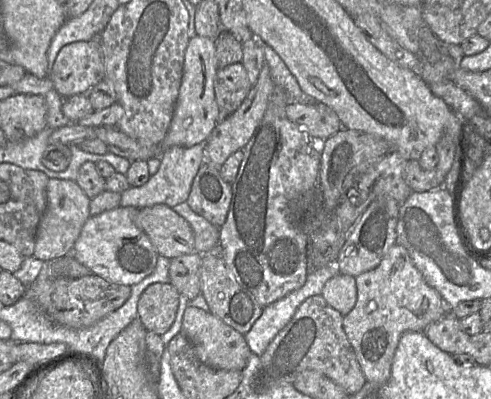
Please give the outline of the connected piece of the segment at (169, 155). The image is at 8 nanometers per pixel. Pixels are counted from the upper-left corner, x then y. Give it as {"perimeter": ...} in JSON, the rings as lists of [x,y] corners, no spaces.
{"perimeter":[[[201,142],[192,147],[172,146],[162,150],[159,156],[160,166],[158,171],[151,175],[142,186],[129,187],[122,192],[120,206],[140,209],[156,204],[165,204],[173,208],[180,203],[186,202],[193,179],[201,164],[205,161],[205,147],[206,142]]]}

